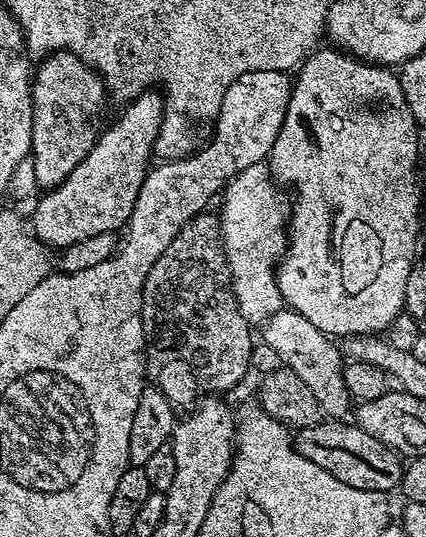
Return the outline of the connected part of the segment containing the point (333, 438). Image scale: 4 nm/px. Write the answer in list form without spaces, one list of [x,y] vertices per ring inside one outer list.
[[[325,419],[310,429],[296,430],[297,453],[303,455],[303,459],[323,467],[323,471],[335,475],[335,479],[347,483],[347,487],[359,487],[363,491],[376,493],[389,491],[392,485],[394,488],[395,478],[402,472],[403,465],[397,462],[396,455],[389,450],[392,448],[374,433],[369,433],[356,423],[348,425],[347,422],[345,419]]]

